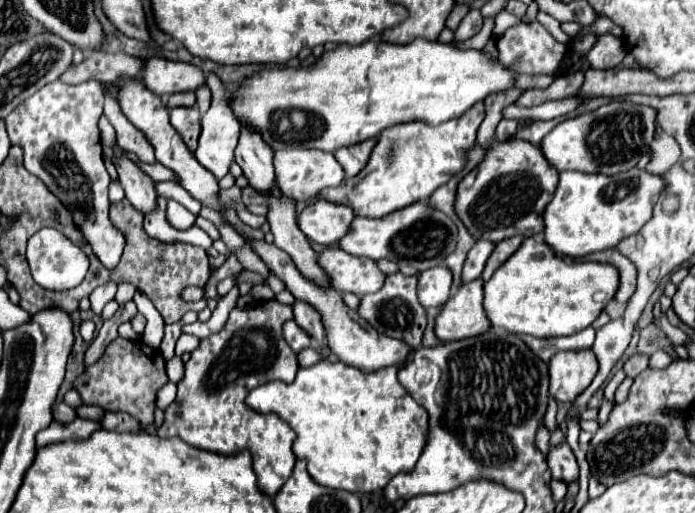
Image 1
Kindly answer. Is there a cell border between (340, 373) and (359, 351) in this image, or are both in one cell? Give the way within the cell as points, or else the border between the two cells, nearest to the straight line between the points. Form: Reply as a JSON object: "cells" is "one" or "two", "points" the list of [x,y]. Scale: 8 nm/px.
{"cells":"two","points":[[333,358],[339,359],[341,362],[353,366],[353,368],[357,368],[357,370],[365,374],[377,373],[379,370],[397,365]]}

